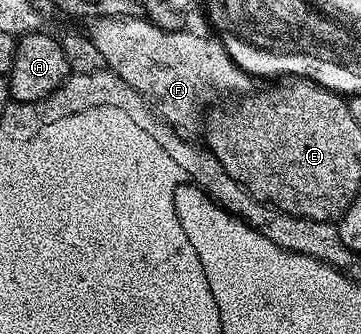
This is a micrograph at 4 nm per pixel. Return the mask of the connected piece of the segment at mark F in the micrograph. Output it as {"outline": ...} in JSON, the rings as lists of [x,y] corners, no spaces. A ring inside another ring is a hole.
{"outline":[[[103,16],[88,28],[89,39],[105,59],[104,67],[123,78],[178,134],[202,131],[203,117],[216,92],[245,92],[249,88],[248,74],[229,57],[230,49],[212,35],[161,28],[141,16]]]}

